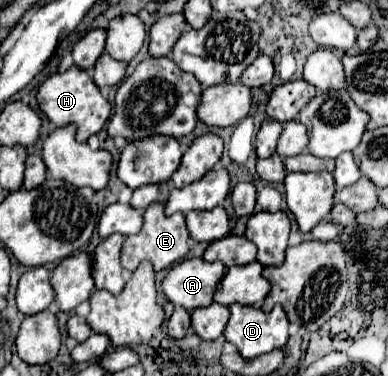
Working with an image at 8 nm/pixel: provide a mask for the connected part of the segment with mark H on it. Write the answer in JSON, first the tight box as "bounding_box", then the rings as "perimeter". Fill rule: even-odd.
{"bounding_box":[36,65,112,141],"perimeter":[[[72,65],[64,73],[56,73],[56,75],[48,77],[40,85],[40,89],[36,93],[36,101],[38,101],[40,109],[48,115],[48,119],[56,127],[76,123],[78,125],[78,133],[76,133],[78,141],[86,141],[90,135],[96,135],[104,127],[104,123],[108,121],[110,111],[112,111],[110,103],[100,95],[100,89],[92,81],[88,71],[84,71],[84,69],[76,67],[76,65]]]}

